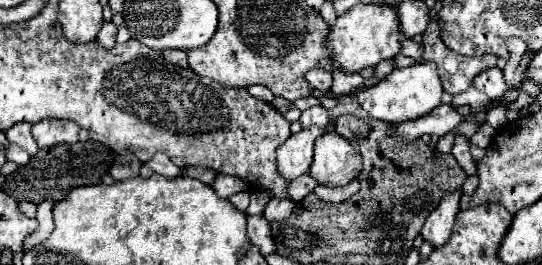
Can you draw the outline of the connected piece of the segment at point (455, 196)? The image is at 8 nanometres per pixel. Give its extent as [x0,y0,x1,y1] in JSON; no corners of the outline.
[422,192,462,248]

